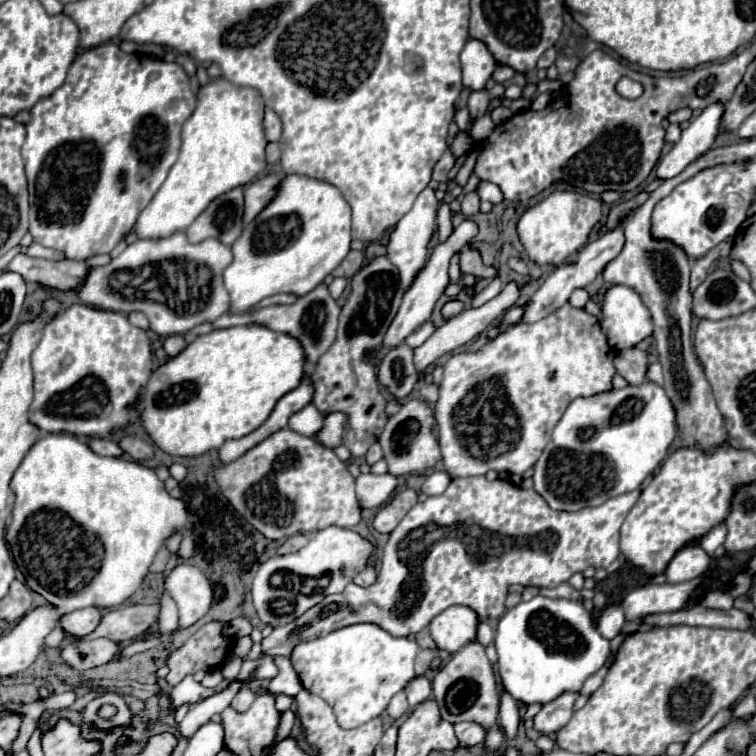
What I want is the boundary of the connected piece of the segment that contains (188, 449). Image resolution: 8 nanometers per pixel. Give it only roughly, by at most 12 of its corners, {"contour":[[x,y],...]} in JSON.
{"contour":[[214,329],[132,407],[174,457],[258,429],[298,387],[298,339]]}

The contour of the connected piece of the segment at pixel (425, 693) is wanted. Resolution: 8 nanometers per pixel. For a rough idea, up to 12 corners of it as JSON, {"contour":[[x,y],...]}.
{"contour":[[414,678],[405,688],[411,708],[429,699],[432,684]]}

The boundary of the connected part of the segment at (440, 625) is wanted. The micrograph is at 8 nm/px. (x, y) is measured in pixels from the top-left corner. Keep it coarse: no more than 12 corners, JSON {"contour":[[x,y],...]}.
{"contour":[[464,605],[436,615],[428,629],[456,653],[476,637],[478,615]]}

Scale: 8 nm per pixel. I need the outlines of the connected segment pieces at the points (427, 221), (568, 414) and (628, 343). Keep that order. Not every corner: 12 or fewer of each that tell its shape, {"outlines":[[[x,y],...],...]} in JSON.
{"outlines":[[[426,187],[394,225],[388,259],[408,289],[428,257],[438,199]],[[652,381],[578,397],[534,489],[578,511],[638,489],[678,425]],[[612,285],[602,301],[610,347],[628,349],[652,335],[642,297]]]}

